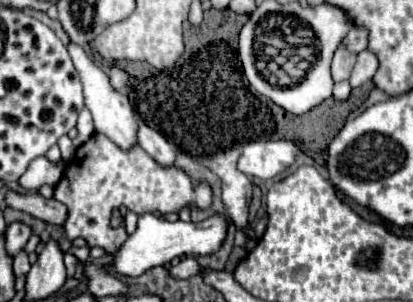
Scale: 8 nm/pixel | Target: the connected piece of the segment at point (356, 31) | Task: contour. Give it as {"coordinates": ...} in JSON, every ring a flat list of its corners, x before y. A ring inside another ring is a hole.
{"coordinates":[[353,27,353,29,349,31,349,35,343,39,343,43,347,45,349,51,361,53,361,51,367,49,367,39,369,39,369,33,365,33,365,29]]}

